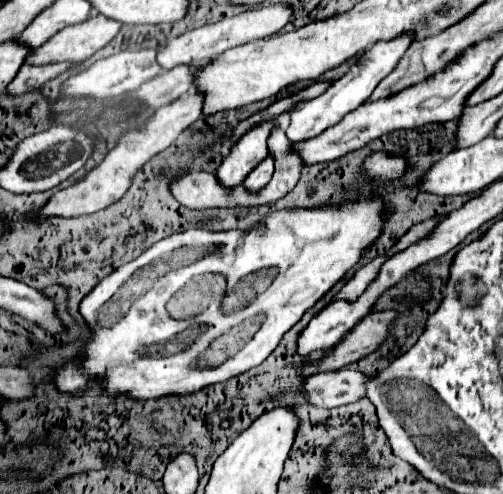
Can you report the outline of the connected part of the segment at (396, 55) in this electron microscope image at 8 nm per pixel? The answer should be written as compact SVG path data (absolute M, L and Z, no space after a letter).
M397 36L395 40L381 40L379 44L373 44L367 52L363 52L357 62L351 66L351 70L335 80L327 92L323 92L323 96L317 96L315 100L309 100L307 104L303 104L297 112L291 114L291 126L287 128L287 138L291 142L301 142L307 138L313 138L317 134L321 134L325 128L337 124L347 112L355 110L359 104L363 104L367 100L367 96L371 96L371 92L375 90L375 86L395 68L395 64L401 60L401 56L405 54L405 50L409 48L411 36Z

